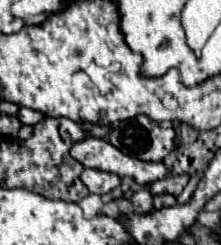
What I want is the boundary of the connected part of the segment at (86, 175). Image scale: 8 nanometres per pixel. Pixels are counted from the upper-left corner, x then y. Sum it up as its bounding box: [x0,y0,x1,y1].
[81,169,121,195]

